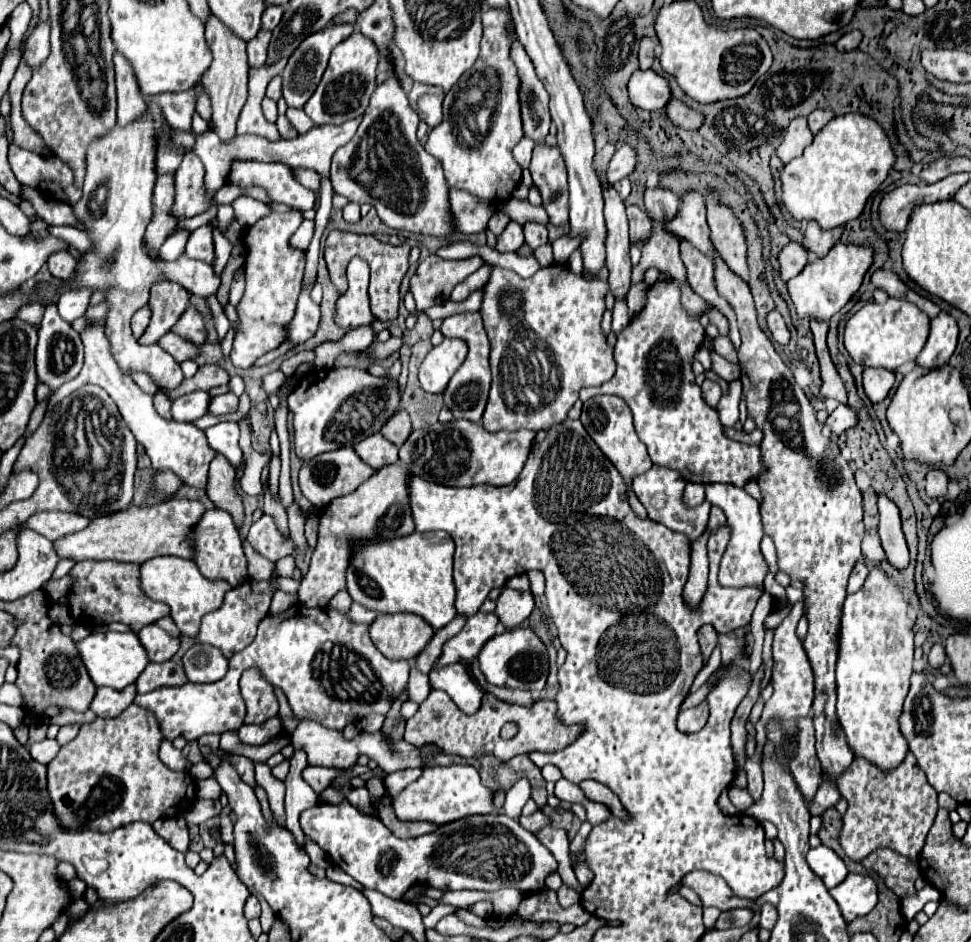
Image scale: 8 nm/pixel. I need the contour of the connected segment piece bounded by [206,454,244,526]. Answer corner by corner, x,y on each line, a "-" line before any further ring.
218,454
214,458
214,462
210,464
210,480
208,480
208,496
210,500
232,514
236,526
242,524
242,500
236,496
234,492
234,482
236,482
236,470
234,466
230,466
230,462
226,462
226,458
222,454

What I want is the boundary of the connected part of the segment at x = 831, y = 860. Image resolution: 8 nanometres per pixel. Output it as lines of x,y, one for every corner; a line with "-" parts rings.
828,846
810,848
806,860
808,860
810,870
818,878
822,878
822,882
826,884
826,888
838,886
846,878
846,874
848,874
842,858
834,850
830,850

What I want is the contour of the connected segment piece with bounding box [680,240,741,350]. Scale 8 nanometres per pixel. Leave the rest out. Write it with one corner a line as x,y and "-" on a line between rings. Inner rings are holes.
682,242
682,260
686,264
686,276
690,286
694,288
694,292
698,292
710,306
718,308
729,322
728,337
732,341
736,350
741,345
741,336
737,324
736,314
730,308
730,304
716,292
714,286
714,264
710,256
700,254
694,246
690,246
690,242

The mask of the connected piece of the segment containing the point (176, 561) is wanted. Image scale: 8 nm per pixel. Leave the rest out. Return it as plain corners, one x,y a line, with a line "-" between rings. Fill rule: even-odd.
164,556
164,558
154,558
154,560
144,562
140,566
140,586
148,598
172,606
172,618
174,618
176,626
182,630
184,636
190,636
190,638
198,632
200,618
204,614
220,608
224,594
232,588
226,580
210,582
208,578
204,578
200,574
200,570
196,568
196,564
192,560
178,558
178,556
172,556
172,558

